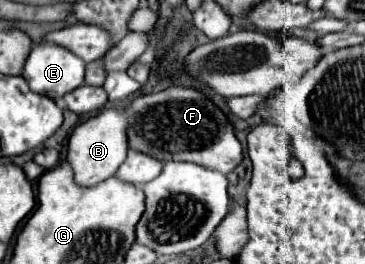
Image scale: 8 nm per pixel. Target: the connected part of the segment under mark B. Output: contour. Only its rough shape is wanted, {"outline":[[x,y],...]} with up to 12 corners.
{"outline":[[105,108],[67,144],[75,182],[95,186],[127,158],[127,112]]}

